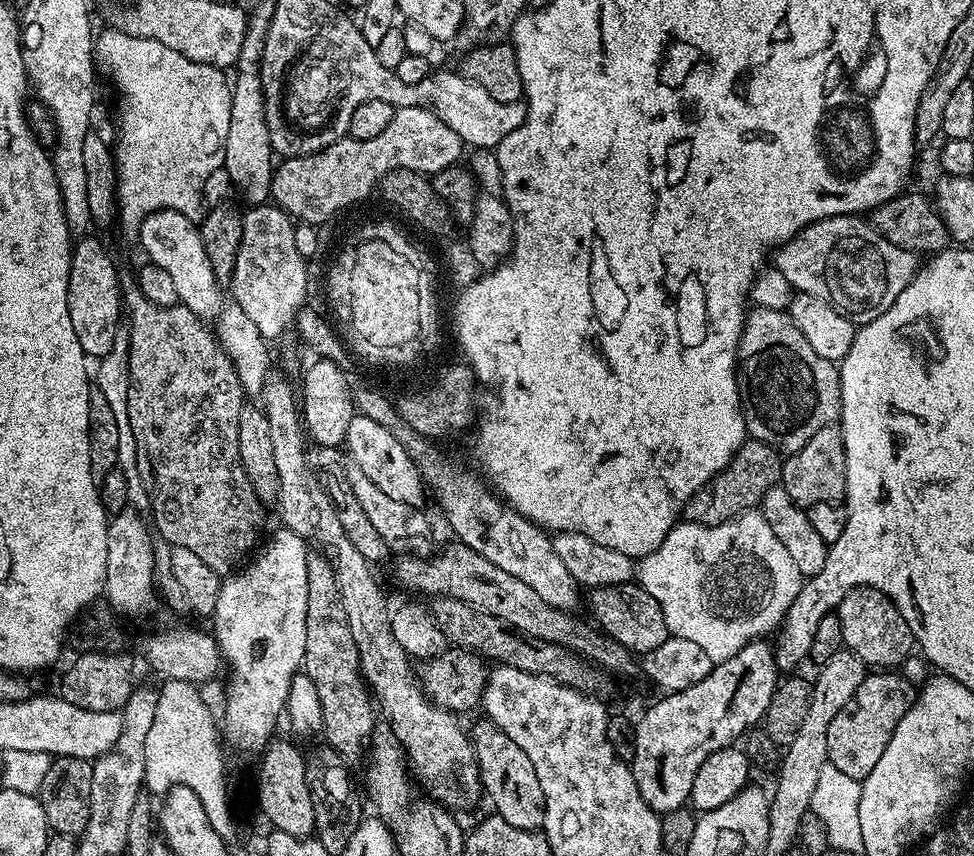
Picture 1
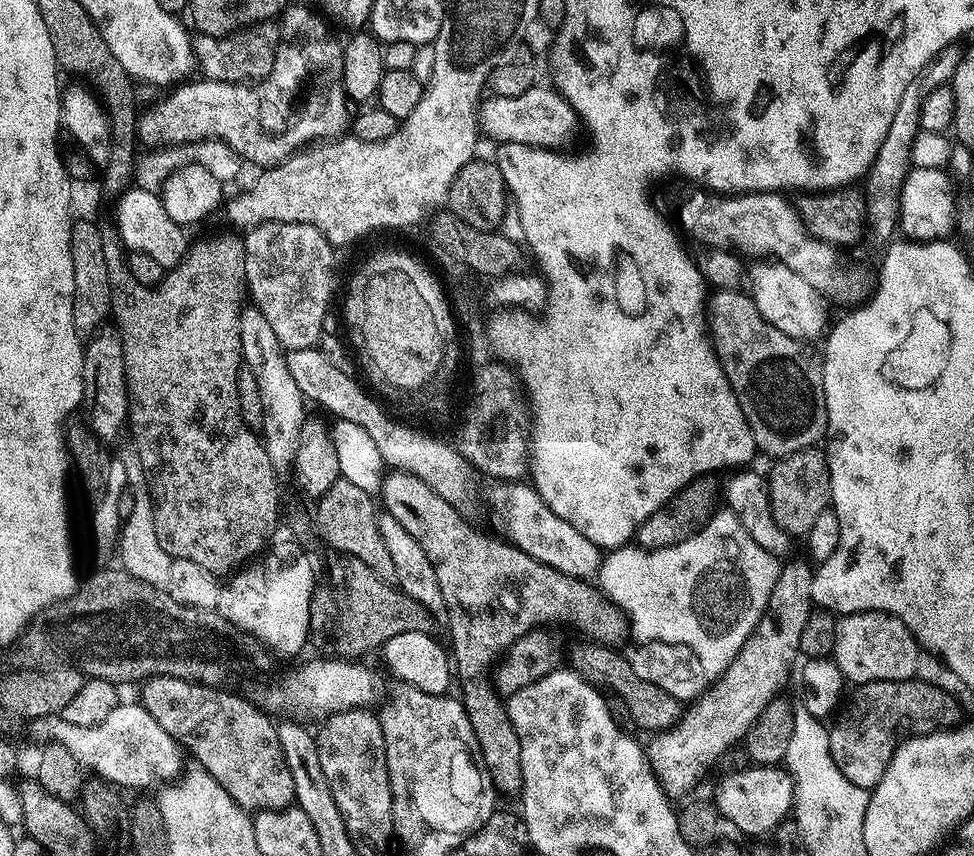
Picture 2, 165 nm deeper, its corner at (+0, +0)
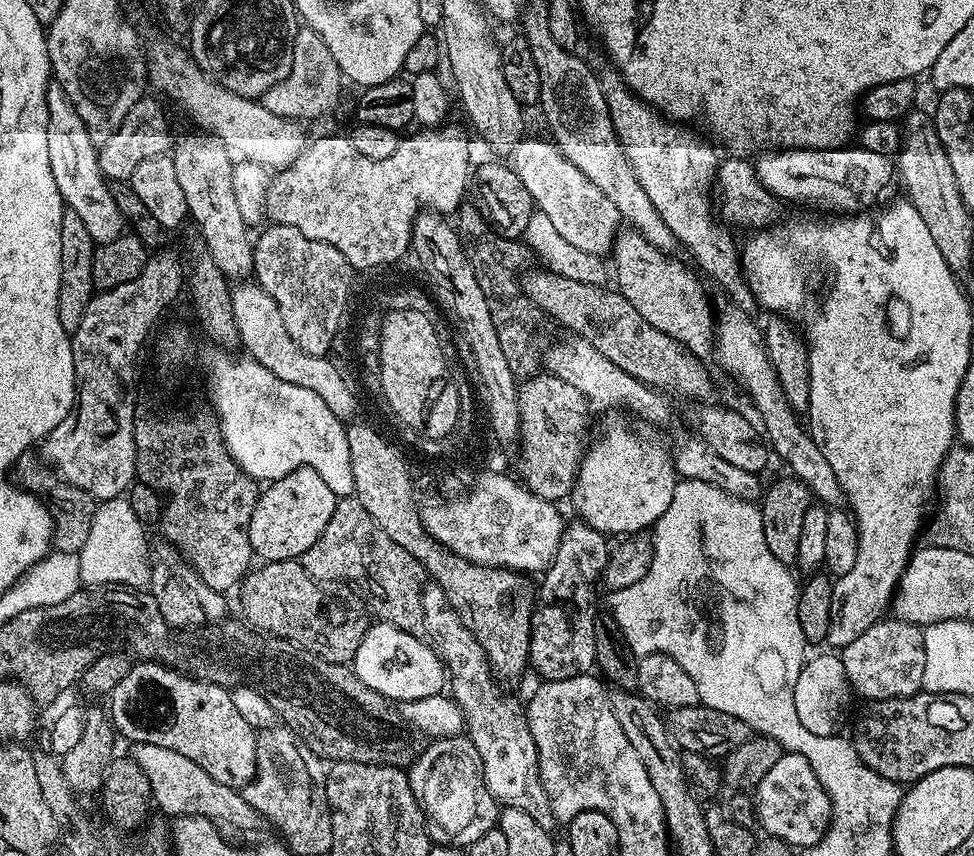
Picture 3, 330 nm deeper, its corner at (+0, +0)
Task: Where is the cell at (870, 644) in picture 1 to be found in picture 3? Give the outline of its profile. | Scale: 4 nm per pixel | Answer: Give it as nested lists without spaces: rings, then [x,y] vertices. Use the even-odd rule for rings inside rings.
[[[881,618],[870,626],[854,642],[850,642],[839,653],[842,666],[846,670],[848,683],[852,685],[853,693],[857,697],[865,696],[865,701],[889,700],[912,696],[925,687],[926,681],[922,678],[922,670],[926,670],[926,646],[924,645],[924,628],[918,624],[911,624],[905,620],[895,618]]]

